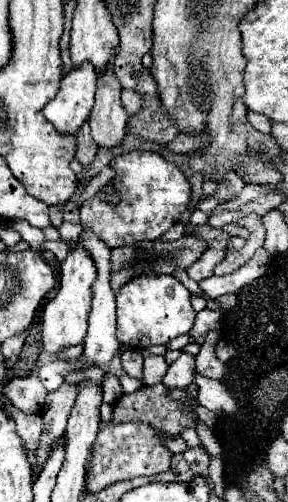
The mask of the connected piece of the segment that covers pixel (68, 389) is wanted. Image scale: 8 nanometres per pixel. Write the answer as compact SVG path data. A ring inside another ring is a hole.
M64 382L58 390L46 396L42 416L44 416L44 428L48 434L42 438L44 446L48 446L48 442L64 434L66 420L70 416L72 404L76 402L76 396L78 396L78 384L68 384L68 382Z

